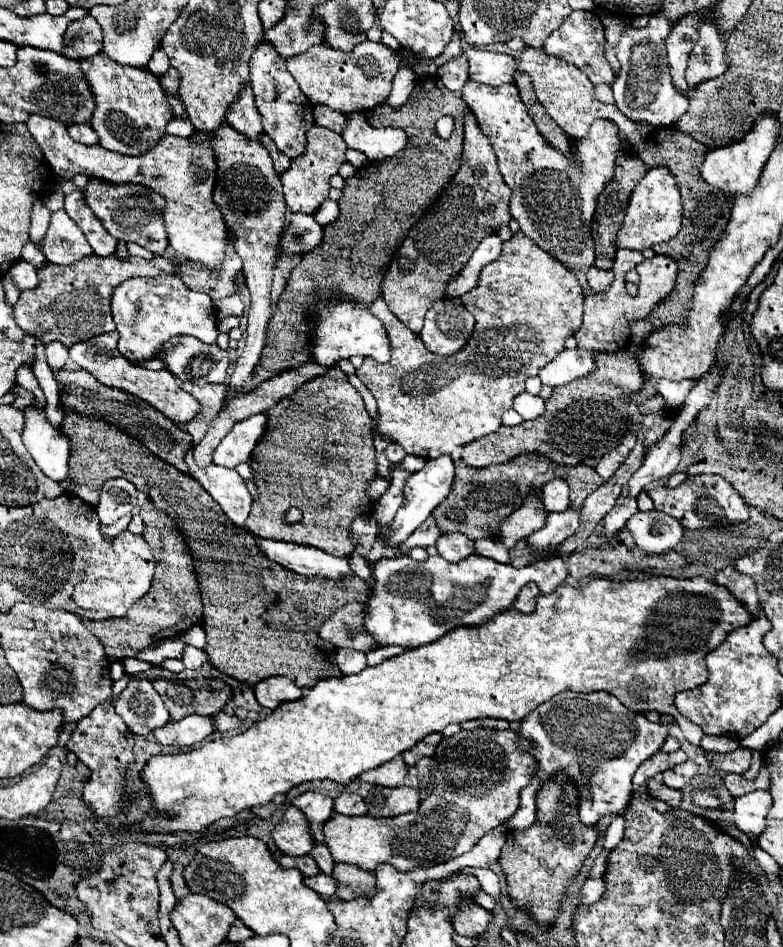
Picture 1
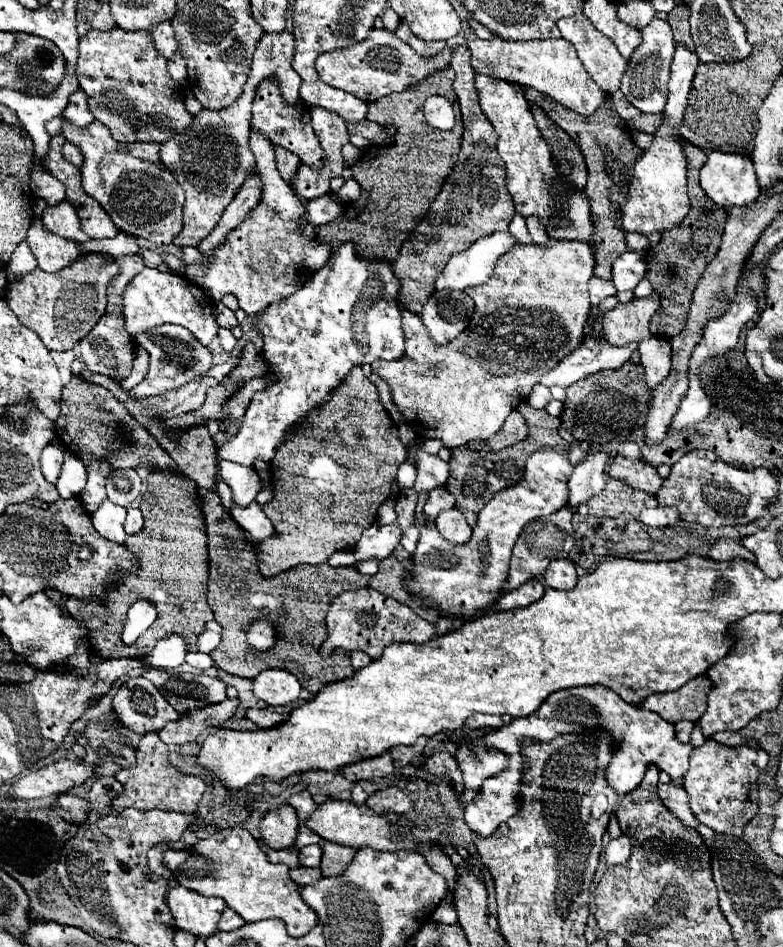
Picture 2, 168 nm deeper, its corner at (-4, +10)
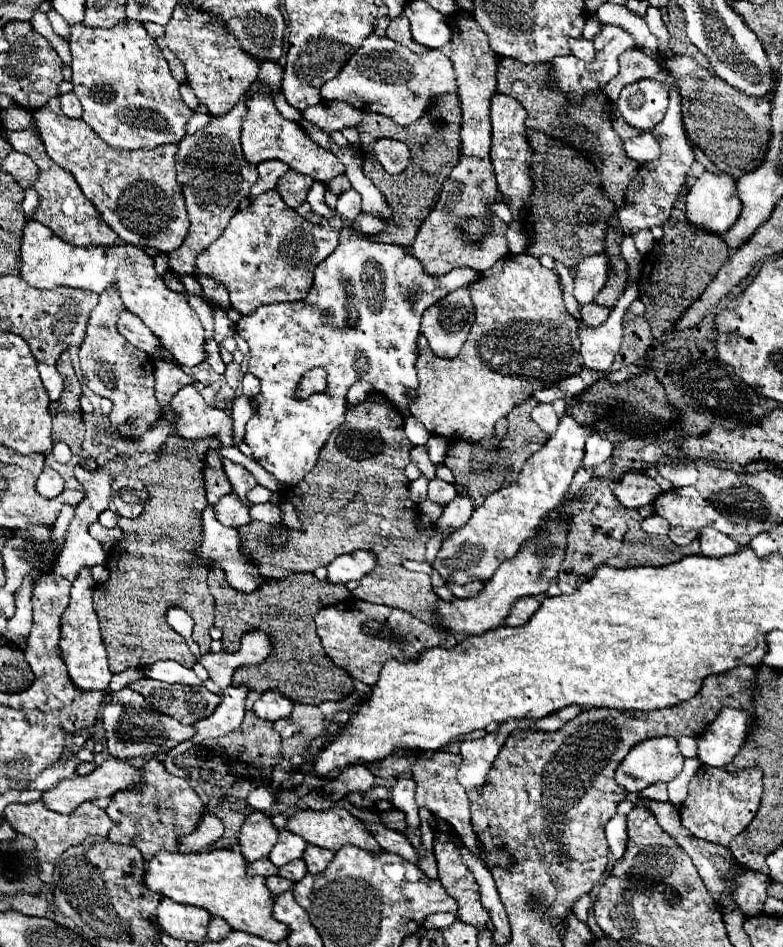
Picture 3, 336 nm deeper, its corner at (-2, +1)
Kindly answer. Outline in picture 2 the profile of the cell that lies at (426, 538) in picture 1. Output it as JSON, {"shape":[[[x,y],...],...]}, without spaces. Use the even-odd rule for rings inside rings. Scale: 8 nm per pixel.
{"shape":[[[437,487],[429,493],[429,499],[425,503],[425,513],[435,519],[443,509],[451,509],[453,505],[455,505],[455,497],[445,487]]]}

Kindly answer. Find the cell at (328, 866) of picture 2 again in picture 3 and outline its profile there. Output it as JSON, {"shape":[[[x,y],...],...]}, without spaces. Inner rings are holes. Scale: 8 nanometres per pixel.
{"shape":[[[307,846],[305,850],[305,864],[307,864],[307,870],[311,874],[321,874],[323,870],[327,870],[329,862],[333,860],[333,852],[331,850],[325,850],[325,848],[319,848],[319,846]]]}

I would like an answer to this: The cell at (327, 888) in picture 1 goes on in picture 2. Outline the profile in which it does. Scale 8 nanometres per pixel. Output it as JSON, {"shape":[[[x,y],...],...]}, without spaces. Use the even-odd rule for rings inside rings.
{"shape":[[[299,867],[299,869],[291,869],[291,871],[289,871],[289,877],[291,877],[291,881],[295,881],[295,883],[301,887],[301,885],[309,885],[309,883],[313,883],[313,881],[321,879],[323,875],[321,875],[321,871],[319,871],[319,869]]]}

